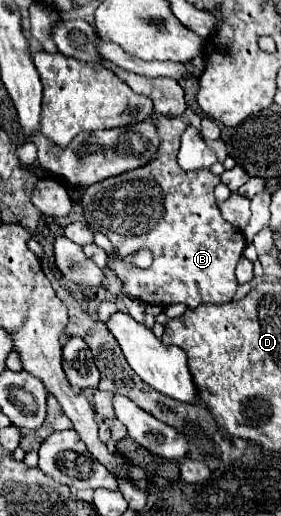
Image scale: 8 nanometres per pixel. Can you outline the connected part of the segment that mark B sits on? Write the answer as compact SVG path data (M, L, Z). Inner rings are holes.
M159 116L157 130L161 136L161 148L159 148L155 160L151 160L143 168L137 168L127 174L107 178L103 182L89 186L81 200L89 228L103 232L111 240L113 250L121 258L129 256L137 248L149 248L153 252L153 264L145 270L141 270L133 264L109 264L109 268L123 282L123 294L131 296L135 300L141 300L143 304L157 304L157 306L185 304L187 308L195 308L205 302L223 304L223 302L233 300L235 290L237 290L235 266L237 266L247 242L245 242L243 232L239 228L235 228L233 224L229 224L221 216L219 206L215 204L213 188L219 184L219 178L209 170L183 172L179 168L177 152L179 152L181 134L183 134L185 126L187 124L183 122L183 118Z

